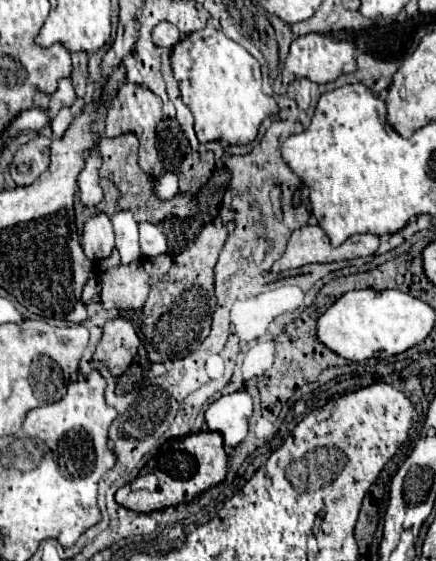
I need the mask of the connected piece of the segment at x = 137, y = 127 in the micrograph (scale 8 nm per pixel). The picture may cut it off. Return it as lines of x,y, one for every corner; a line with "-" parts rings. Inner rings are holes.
141,85
134,86
130,93
133,95
133,102
127,101
125,98
125,86
119,88
117,96
113,99
111,107
108,109
105,118
105,137
117,137
117,135
125,135
125,133
133,133
139,137
139,165
145,173
153,175
153,177
163,177
165,175
165,169
163,169
163,163
159,161
159,155
157,155
157,149
155,149
155,142
157,136
157,125
164,119
162,111
162,100
157,97
148,88

